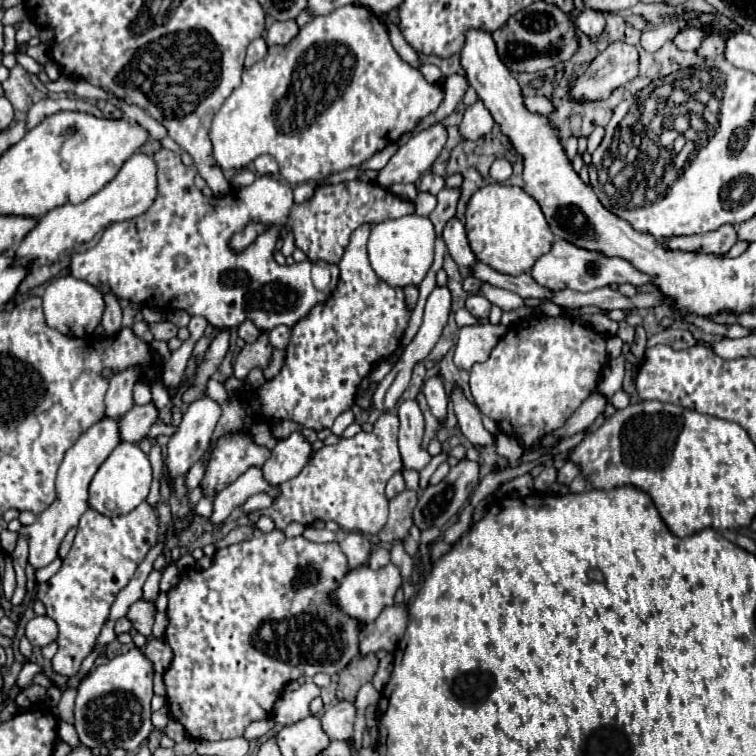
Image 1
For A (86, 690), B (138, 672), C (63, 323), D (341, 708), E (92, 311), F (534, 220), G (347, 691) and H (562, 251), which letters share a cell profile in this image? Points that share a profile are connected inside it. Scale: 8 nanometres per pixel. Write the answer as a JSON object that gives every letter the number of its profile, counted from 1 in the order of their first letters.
{"A":1,"B":1,"C":2,"D":3,"E":2,"F":4,"G":5,"H":6}

